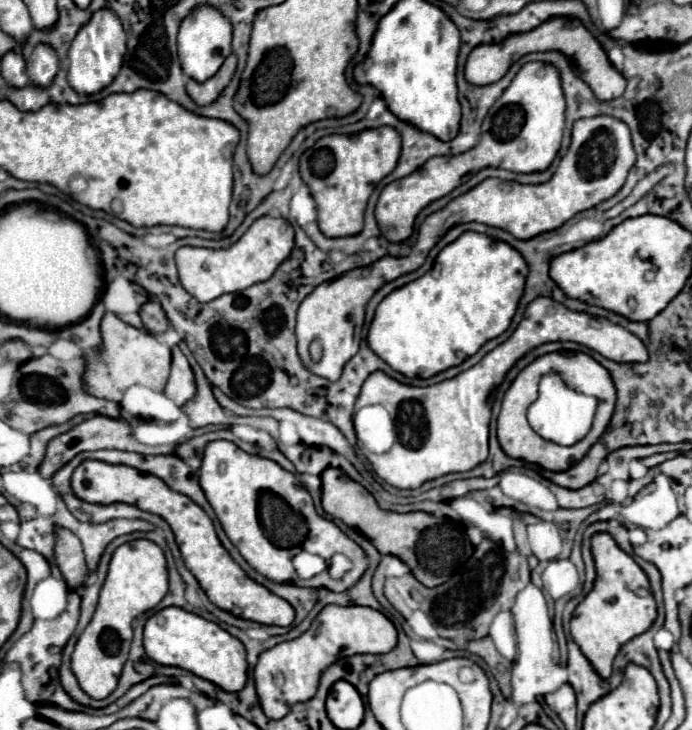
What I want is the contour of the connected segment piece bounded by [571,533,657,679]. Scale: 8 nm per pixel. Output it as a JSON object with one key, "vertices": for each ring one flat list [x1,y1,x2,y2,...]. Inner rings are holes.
{"vertices":[[597,533,591,539,591,551,597,567,597,579,593,591,577,605,571,619,571,637,579,645,581,653,589,659,593,669,607,679,613,671,613,659,621,645,629,639,645,633,655,617,657,603,651,595,647,573,613,541,609,533]]}

